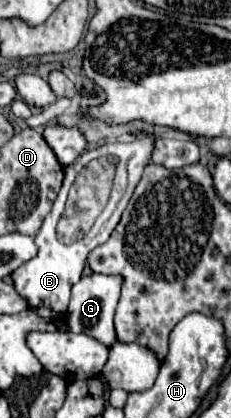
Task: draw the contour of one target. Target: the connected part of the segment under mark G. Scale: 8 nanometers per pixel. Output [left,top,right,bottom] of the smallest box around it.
[66,274,122,346]

